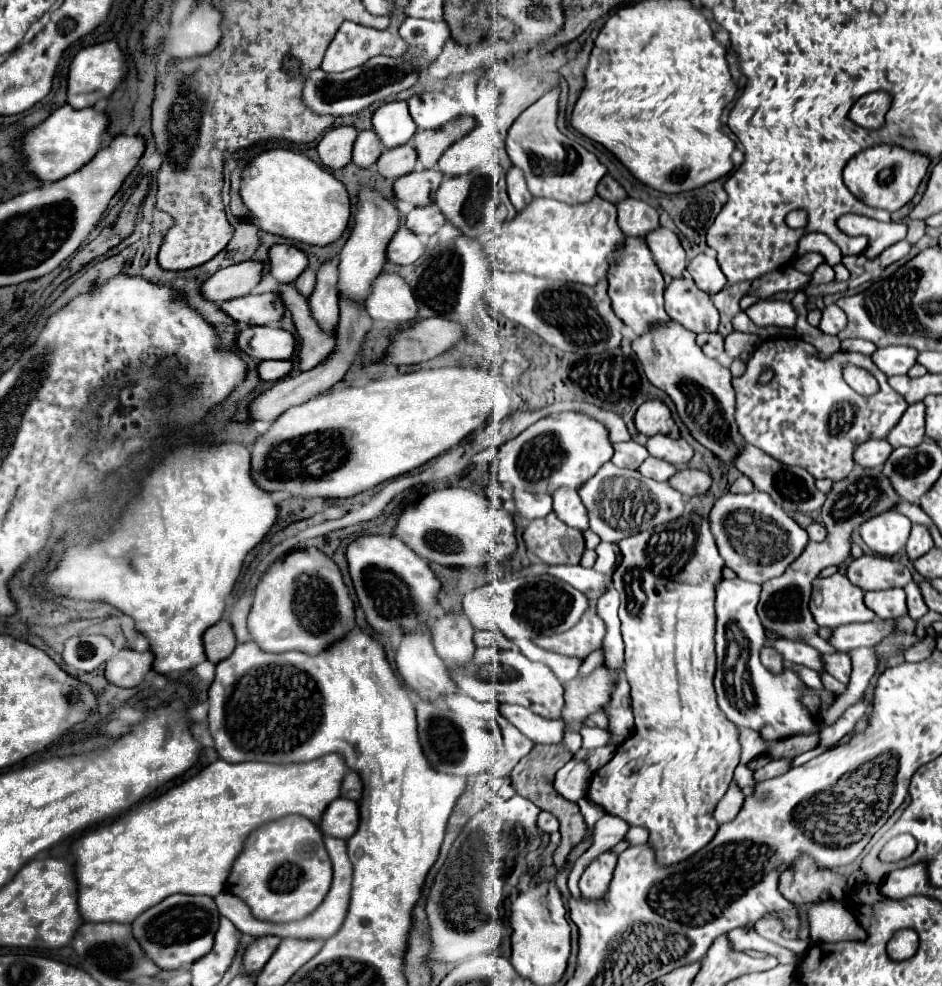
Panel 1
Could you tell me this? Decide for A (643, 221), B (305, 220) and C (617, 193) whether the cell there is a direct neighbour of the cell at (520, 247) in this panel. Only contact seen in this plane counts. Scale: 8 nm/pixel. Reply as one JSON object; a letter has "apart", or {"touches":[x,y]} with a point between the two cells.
{"A":{"touches":[617,220]},"B":"apart","C":{"touches":[605,198]}}

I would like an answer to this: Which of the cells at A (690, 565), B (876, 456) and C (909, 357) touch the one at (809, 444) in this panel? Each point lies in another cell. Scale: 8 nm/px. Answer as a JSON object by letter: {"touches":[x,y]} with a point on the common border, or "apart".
{"A":"apart","B":{"touches":[860,443]},"C":{"touches":[877,368]}}

